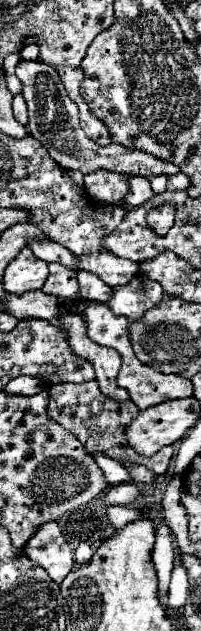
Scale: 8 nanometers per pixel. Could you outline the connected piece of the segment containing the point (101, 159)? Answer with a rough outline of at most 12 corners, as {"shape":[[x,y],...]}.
{"shape":[[20,61],[30,123],[50,157],[84,175],[174,175],[176,165],[100,147],[52,65]]}

